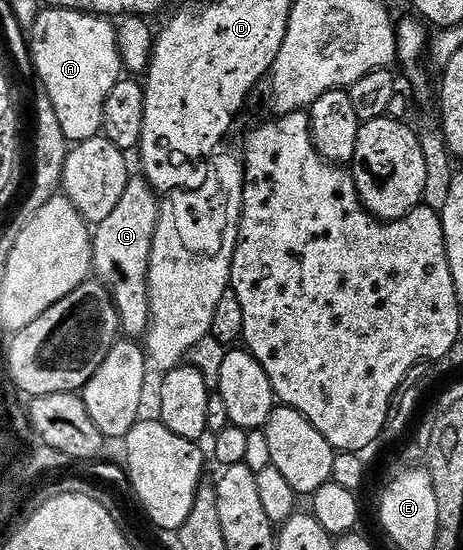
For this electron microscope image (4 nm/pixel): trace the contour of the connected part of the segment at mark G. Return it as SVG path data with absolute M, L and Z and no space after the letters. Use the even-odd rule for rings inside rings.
M131 177L119 205L107 221L96 224L92 232L93 269L96 282L109 290L117 310L120 330L128 338L137 341L149 330L149 262L151 245L155 237L157 222L161 216L158 192L153 190L144 177Z

